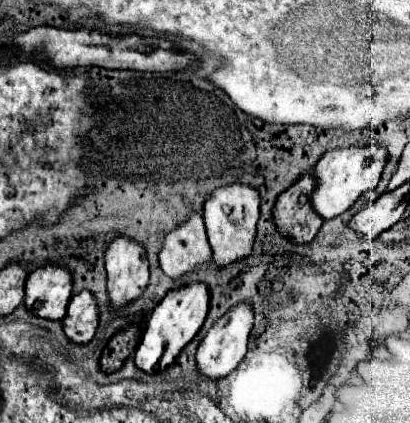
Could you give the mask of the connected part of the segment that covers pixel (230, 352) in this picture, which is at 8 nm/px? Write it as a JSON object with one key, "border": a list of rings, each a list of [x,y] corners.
{"border":[[[236,305],[236,309],[232,309],[232,313],[224,315],[204,337],[204,341],[198,347],[196,353],[196,367],[198,373],[206,379],[224,379],[228,377],[244,359],[246,355],[246,343],[248,343],[248,335],[252,329],[252,311],[248,309],[248,305]]]}

